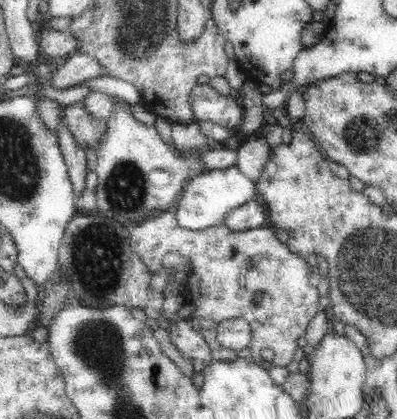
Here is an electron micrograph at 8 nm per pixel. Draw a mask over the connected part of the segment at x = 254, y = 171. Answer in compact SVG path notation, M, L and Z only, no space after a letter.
M257 132L236 149L237 167L252 182L259 179L259 176L262 176L263 168L269 159L269 147L267 139L260 132Z

